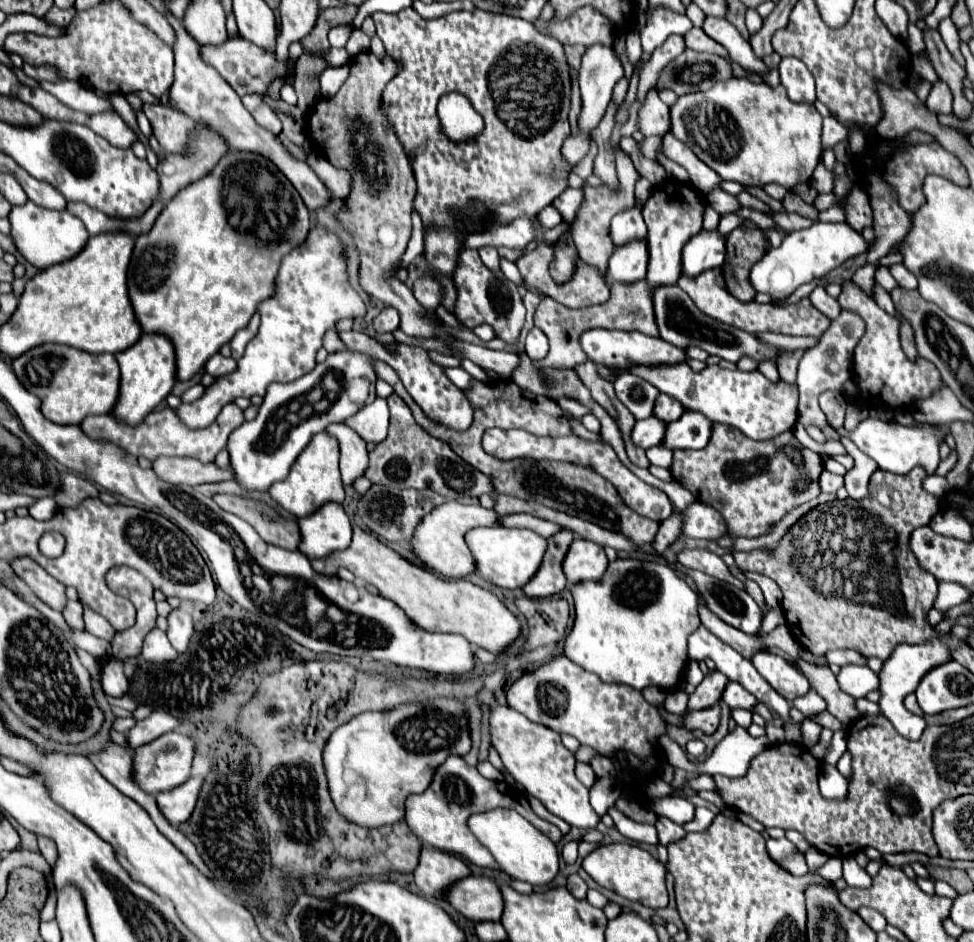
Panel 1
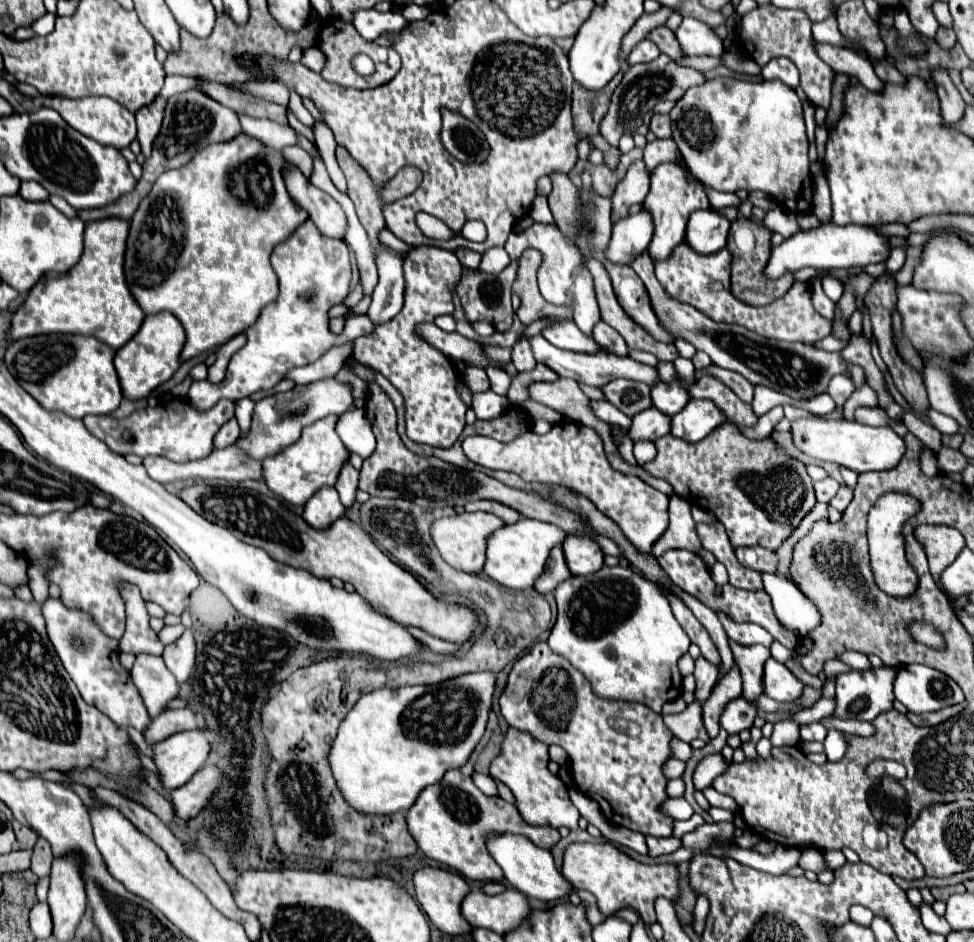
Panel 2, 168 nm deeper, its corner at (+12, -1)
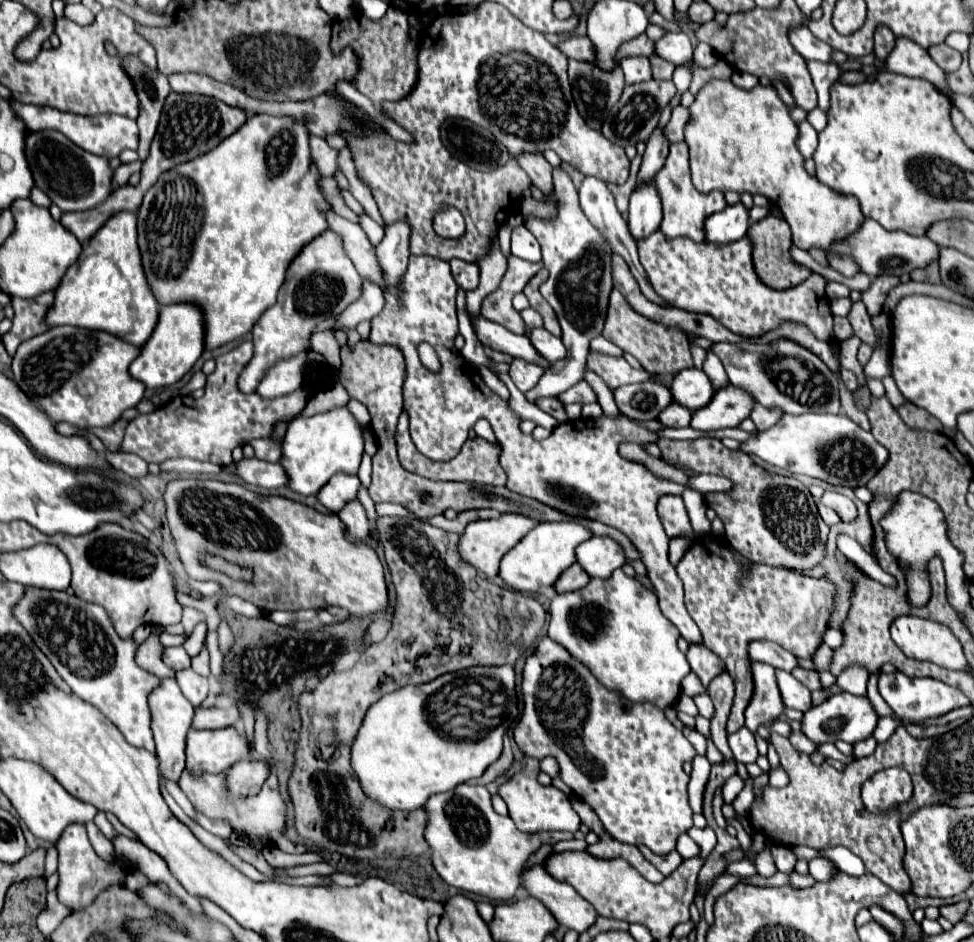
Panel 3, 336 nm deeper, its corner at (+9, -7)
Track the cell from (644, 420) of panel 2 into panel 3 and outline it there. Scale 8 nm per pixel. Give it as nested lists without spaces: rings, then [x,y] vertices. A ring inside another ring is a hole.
[[[672,402],[660,416],[658,420],[662,424],[666,424],[668,428],[686,428],[692,420],[692,412],[688,408],[684,408],[682,404],[678,402]]]

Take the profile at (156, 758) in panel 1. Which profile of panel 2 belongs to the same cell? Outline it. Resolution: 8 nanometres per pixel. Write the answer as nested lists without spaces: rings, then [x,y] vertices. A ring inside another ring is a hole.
[[[177,732],[153,744],[153,762],[159,770],[159,782],[165,792],[183,786],[207,760],[209,740],[197,732]]]

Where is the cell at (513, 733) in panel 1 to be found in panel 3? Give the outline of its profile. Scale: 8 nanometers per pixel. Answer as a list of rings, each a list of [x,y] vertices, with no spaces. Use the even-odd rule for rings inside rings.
[[[524,758],[522,764],[524,764],[522,772],[518,772],[510,782],[500,786],[500,796],[508,804],[508,814],[514,820],[516,828],[522,832],[542,832],[542,830],[576,832],[580,828],[580,818],[572,810],[568,796],[554,786],[538,784],[538,780],[536,780],[536,776],[540,772],[538,760]]]

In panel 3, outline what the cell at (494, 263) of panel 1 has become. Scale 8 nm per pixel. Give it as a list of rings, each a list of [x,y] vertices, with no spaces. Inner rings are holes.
[[[452,260],[452,262],[450,262],[450,268],[452,268],[454,282],[456,282],[458,288],[462,288],[464,292],[470,292],[470,290],[474,290],[474,288],[478,286],[480,272],[476,272],[476,264],[462,262],[462,260]]]

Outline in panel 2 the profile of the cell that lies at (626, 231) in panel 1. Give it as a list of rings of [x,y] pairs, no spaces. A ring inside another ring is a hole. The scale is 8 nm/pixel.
[[[635,162],[627,176],[617,184],[613,196],[611,196],[611,222],[617,224],[619,220],[625,220],[629,216],[629,208],[633,204],[643,202],[645,194],[649,190],[649,172],[643,162]]]

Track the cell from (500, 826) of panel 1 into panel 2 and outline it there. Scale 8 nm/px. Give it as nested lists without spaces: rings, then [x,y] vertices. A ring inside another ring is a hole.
[[[509,832],[489,834],[485,838],[485,844],[487,844],[487,852],[491,854],[491,858],[503,870],[505,880],[513,888],[523,892],[525,896],[531,896],[531,898],[537,898],[537,900],[543,900],[543,902],[555,902],[563,896],[569,896],[571,884],[555,870],[553,856],[551,856],[549,850],[535,846],[529,838],[525,838],[521,834],[509,834]]]

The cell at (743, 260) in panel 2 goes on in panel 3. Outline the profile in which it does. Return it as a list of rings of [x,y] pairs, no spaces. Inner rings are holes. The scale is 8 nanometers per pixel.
[[[772,214],[766,216],[764,220],[760,220],[760,222],[756,222],[756,224],[750,226],[748,238],[754,242],[754,266],[756,266],[756,274],[770,288],[774,288],[774,290],[786,290],[790,286],[798,286],[800,282],[804,282],[812,274],[810,268],[800,266],[800,264],[796,264],[790,258],[792,238],[790,238],[788,222],[784,218],[776,218]]]

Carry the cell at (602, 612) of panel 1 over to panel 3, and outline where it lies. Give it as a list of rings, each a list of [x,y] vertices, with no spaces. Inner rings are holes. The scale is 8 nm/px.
[[[622,570],[612,572],[606,580],[592,578],[582,590],[556,594],[550,604],[548,636],[584,662],[608,690],[618,690],[632,702],[656,704],[662,710],[676,702],[680,682],[690,672],[686,656],[676,646],[680,634],[660,612],[656,594]]]

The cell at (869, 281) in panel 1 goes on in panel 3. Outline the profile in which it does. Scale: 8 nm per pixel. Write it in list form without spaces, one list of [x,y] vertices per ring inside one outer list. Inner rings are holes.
[[[852,336],[850,340],[842,342],[842,344],[840,344],[840,364],[842,364],[842,368],[846,368],[846,370],[850,370],[850,372],[856,374],[858,386],[864,386],[864,382],[866,382],[864,368],[862,368],[862,364],[856,360],[858,346],[860,346],[860,338],[858,338],[858,336]]]

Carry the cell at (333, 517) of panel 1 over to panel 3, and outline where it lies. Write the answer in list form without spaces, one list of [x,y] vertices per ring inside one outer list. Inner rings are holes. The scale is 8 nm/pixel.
[[[338,472],[328,480],[328,484],[318,492],[318,500],[332,512],[340,512],[350,500],[356,498],[360,488],[360,480],[356,474],[344,474]]]

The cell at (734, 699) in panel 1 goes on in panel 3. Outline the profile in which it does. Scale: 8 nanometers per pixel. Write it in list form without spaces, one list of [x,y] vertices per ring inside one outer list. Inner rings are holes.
[[[740,728],[738,732],[730,734],[728,742],[730,742],[730,748],[734,752],[736,762],[742,762],[742,764],[756,762],[756,758],[758,758],[756,742],[754,742],[754,736],[750,732],[746,732],[746,728]]]

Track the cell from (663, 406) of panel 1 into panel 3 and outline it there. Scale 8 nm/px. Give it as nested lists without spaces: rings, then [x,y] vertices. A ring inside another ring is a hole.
[[[688,368],[676,374],[672,380],[672,398],[678,404],[684,404],[688,410],[698,410],[706,406],[714,396],[714,386],[704,370]]]

